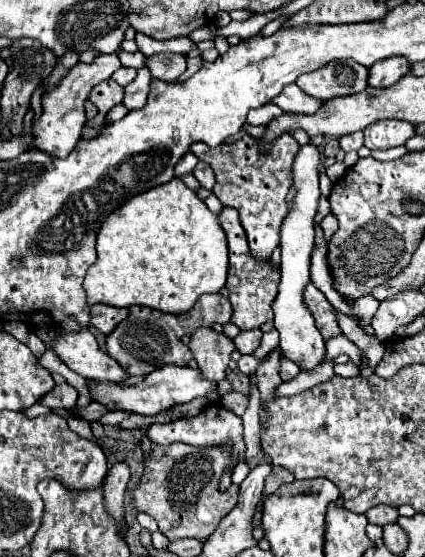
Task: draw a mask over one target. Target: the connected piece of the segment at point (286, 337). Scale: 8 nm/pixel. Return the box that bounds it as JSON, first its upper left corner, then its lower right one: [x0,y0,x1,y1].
[272,141,324,371]

